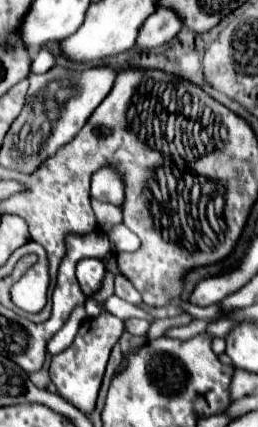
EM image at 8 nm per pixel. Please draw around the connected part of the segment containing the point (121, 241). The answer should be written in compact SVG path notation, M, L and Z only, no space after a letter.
M119 223L111 231L107 231L107 237L111 241L113 251L137 251L139 249L139 237L135 233L131 233L123 223Z

